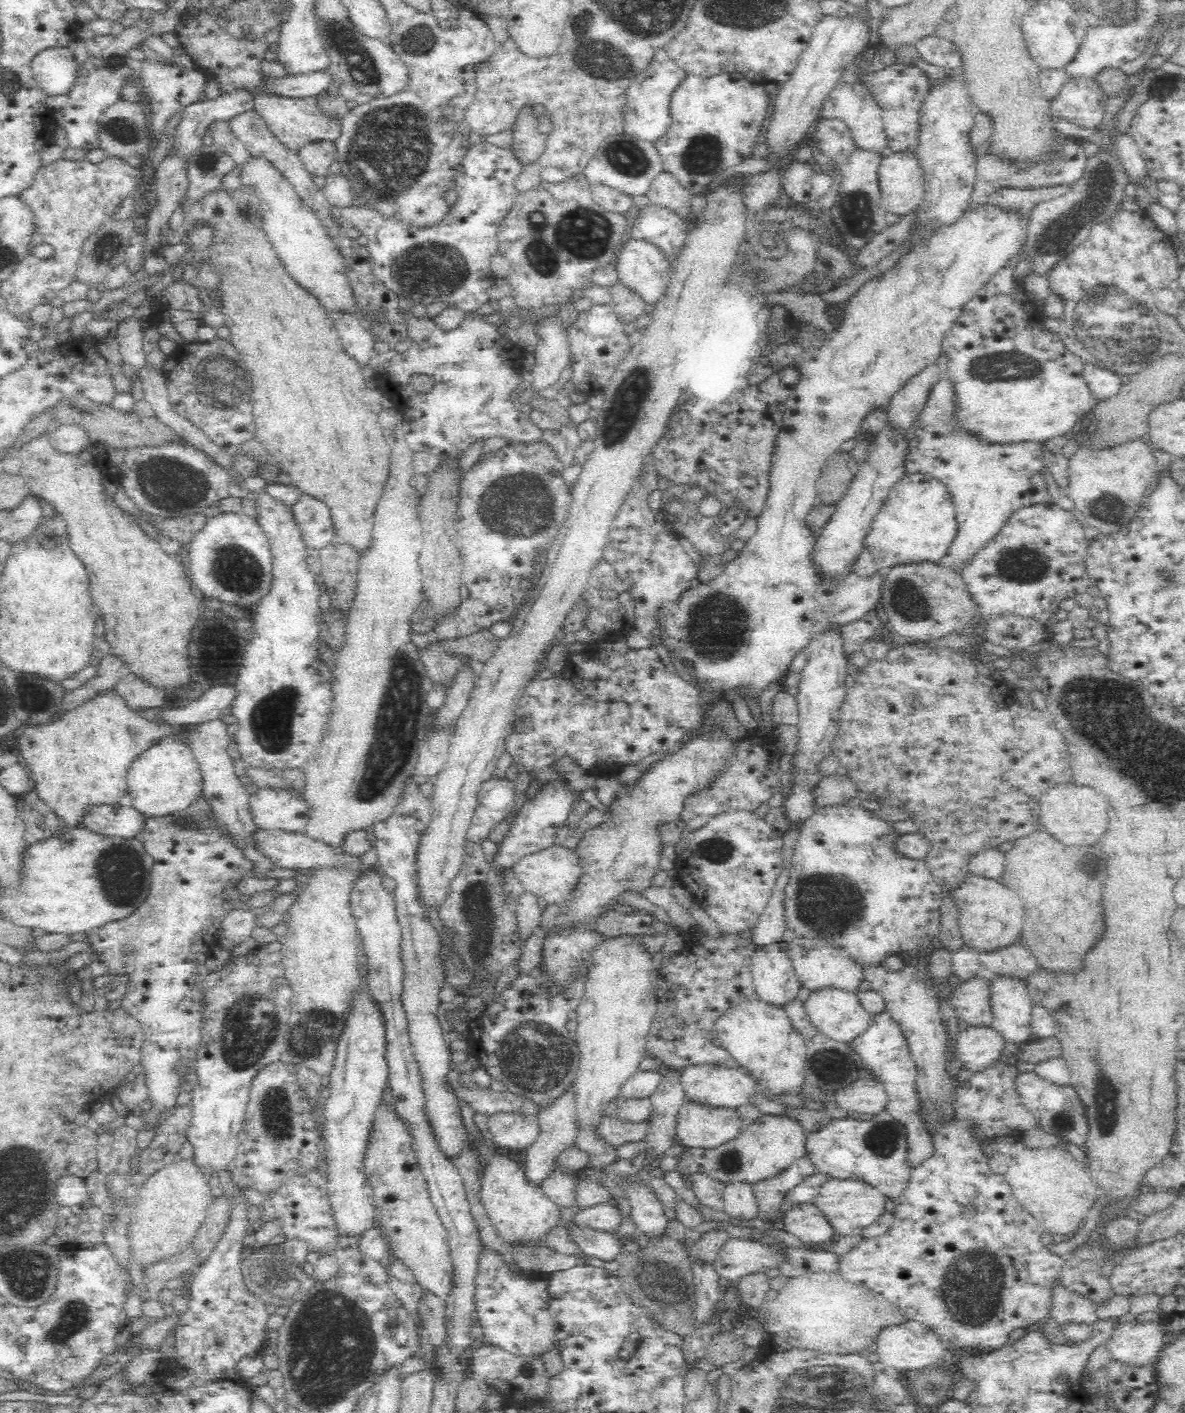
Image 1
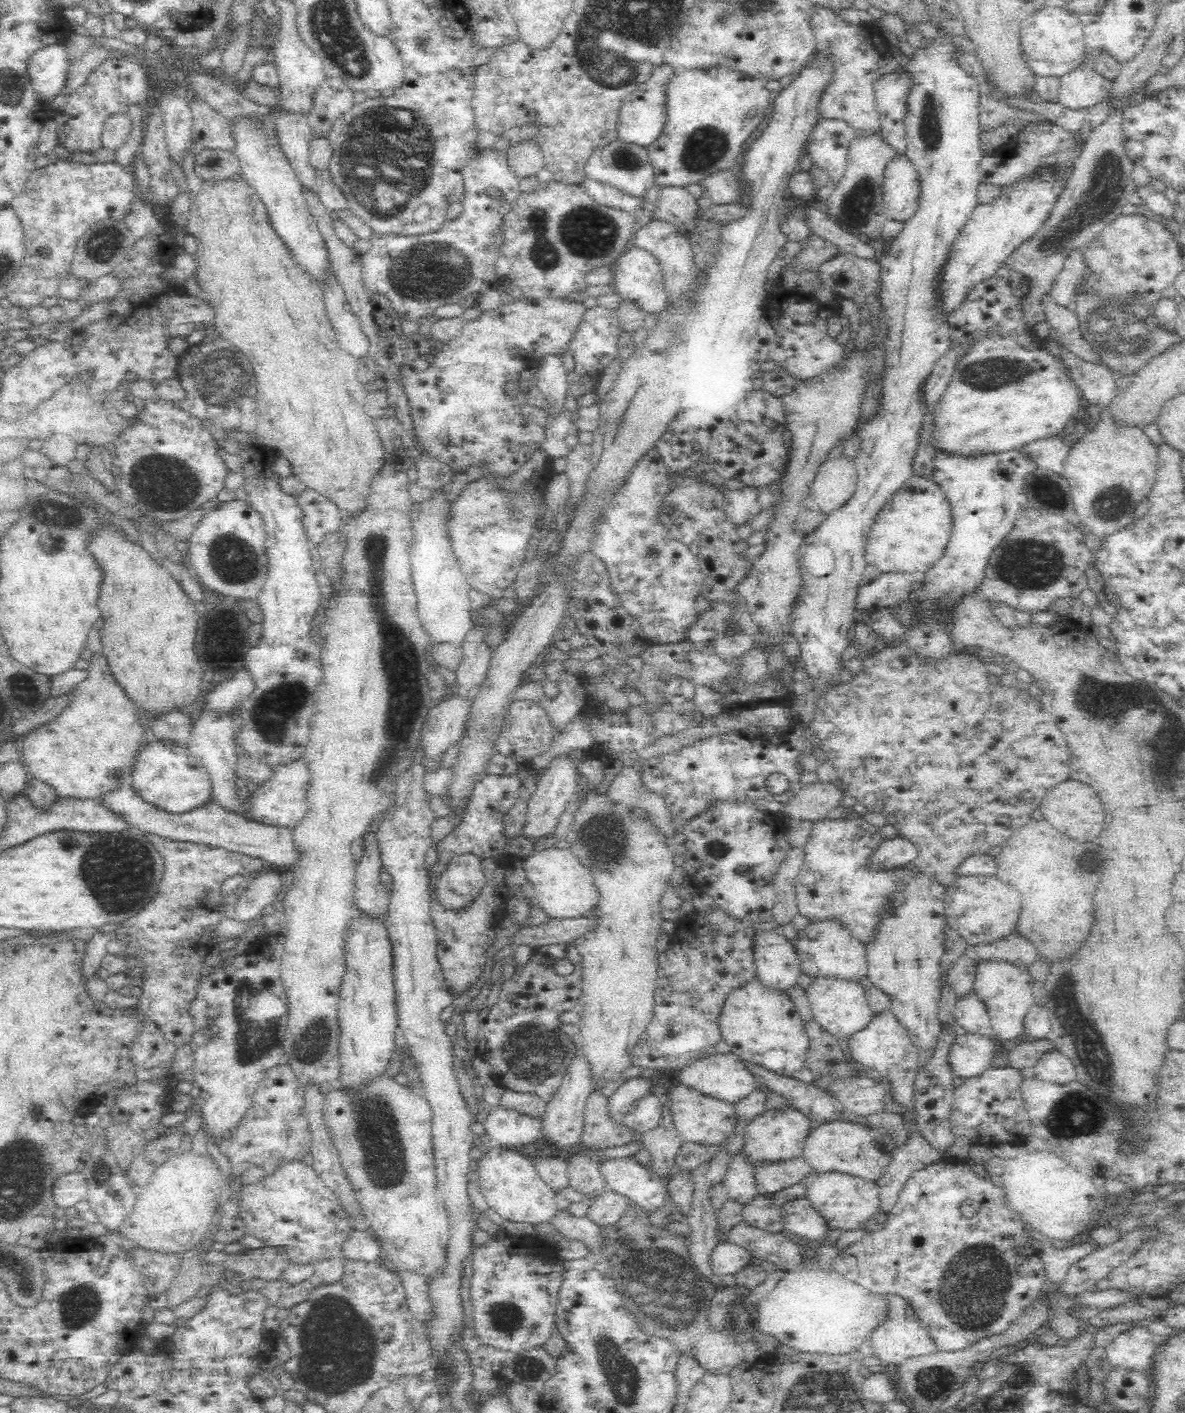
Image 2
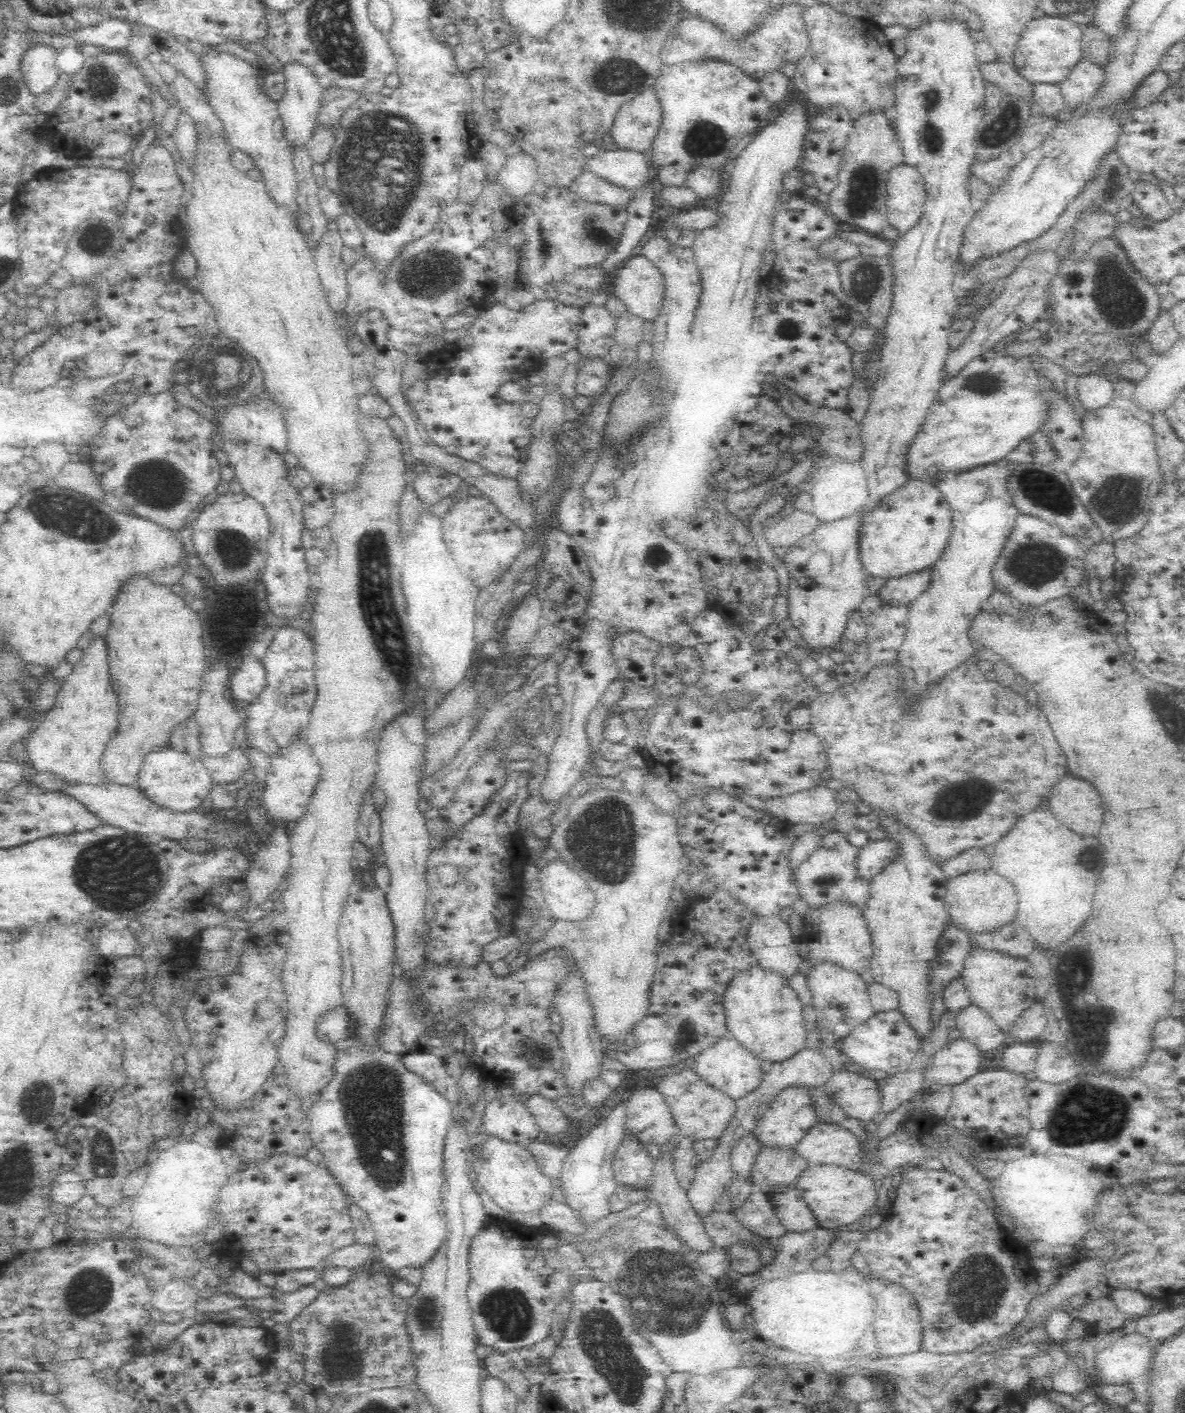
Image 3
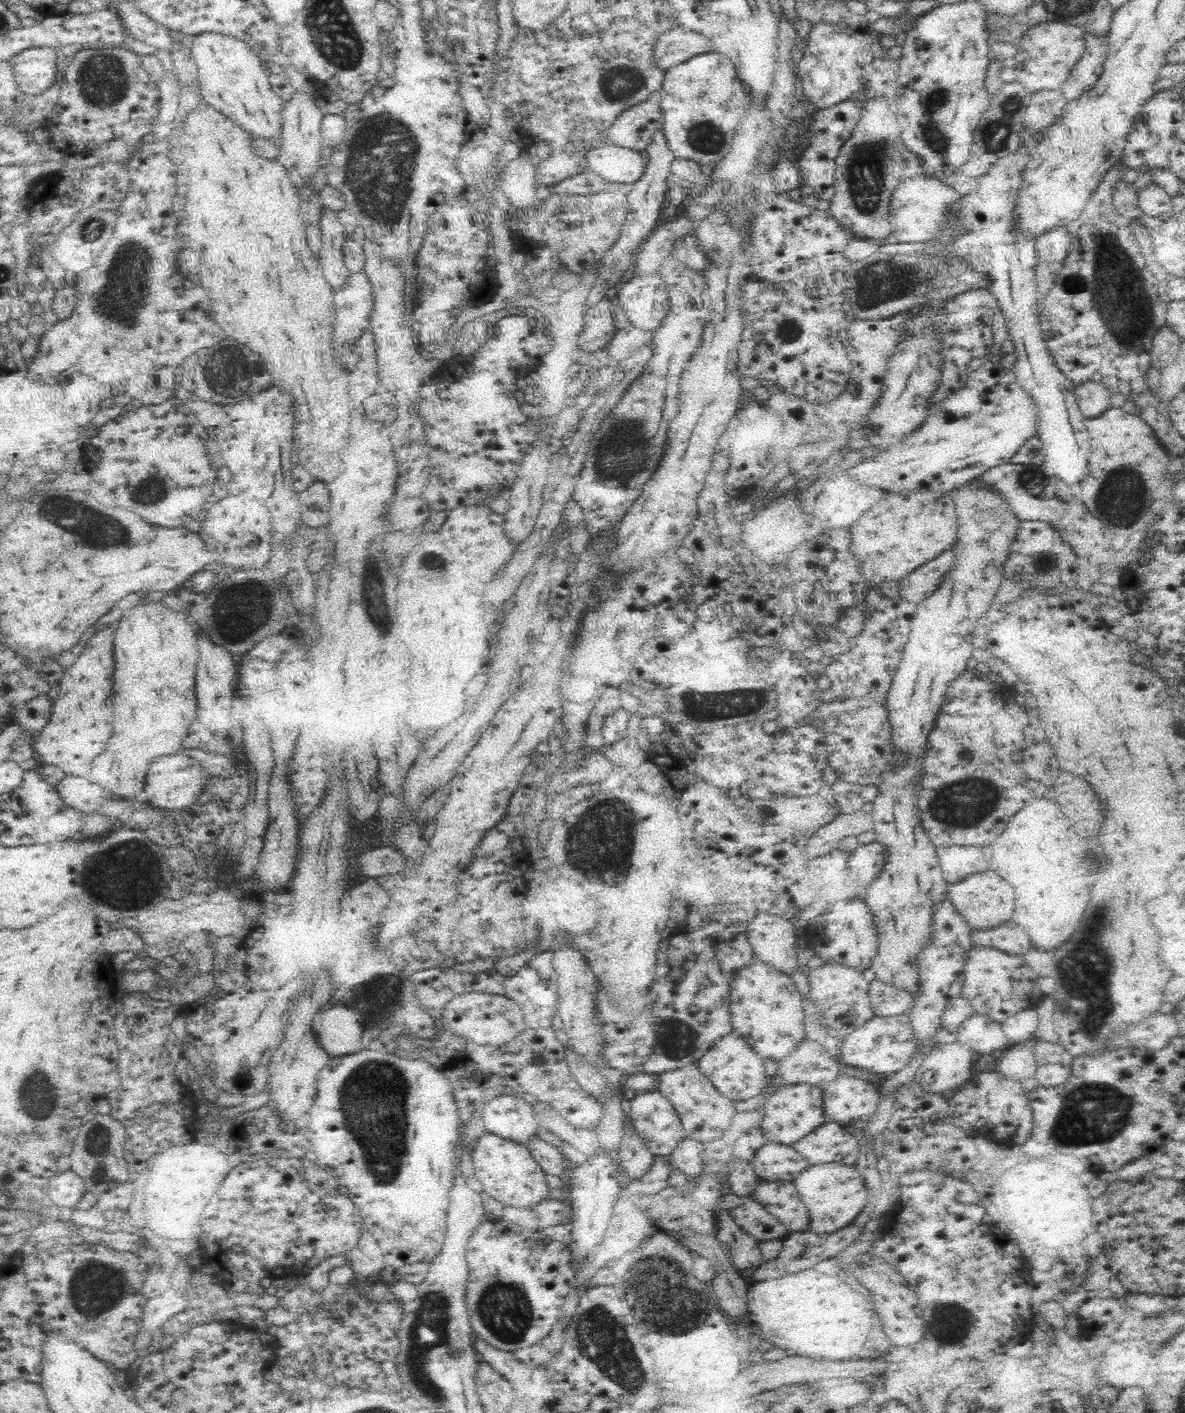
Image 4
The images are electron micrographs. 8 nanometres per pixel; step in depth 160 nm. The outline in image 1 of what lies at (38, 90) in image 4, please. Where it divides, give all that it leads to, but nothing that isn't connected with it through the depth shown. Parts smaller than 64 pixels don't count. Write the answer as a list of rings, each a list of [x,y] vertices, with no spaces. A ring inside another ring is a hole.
[[[68,47],[47,48],[31,62],[31,71],[40,90],[47,96],[67,94],[75,80],[76,61]]]

